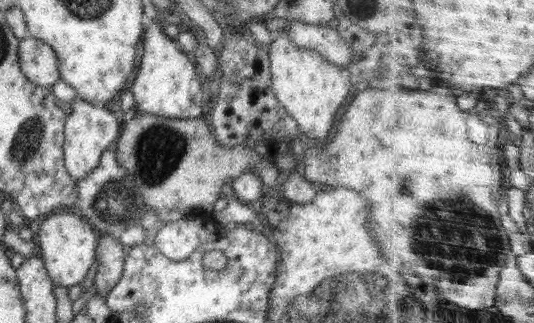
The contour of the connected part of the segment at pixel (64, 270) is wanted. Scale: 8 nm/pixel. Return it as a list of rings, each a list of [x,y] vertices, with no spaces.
[[[69,210],[56,211],[48,214],[47,219],[39,225],[39,245],[41,247],[41,255],[43,255],[44,266],[48,271],[50,280],[54,285],[59,287],[71,287],[72,285],[79,285],[87,277],[89,272],[93,272],[96,263],[95,248],[97,247],[98,236],[100,234],[94,227],[87,222],[86,218],[75,216]]]

